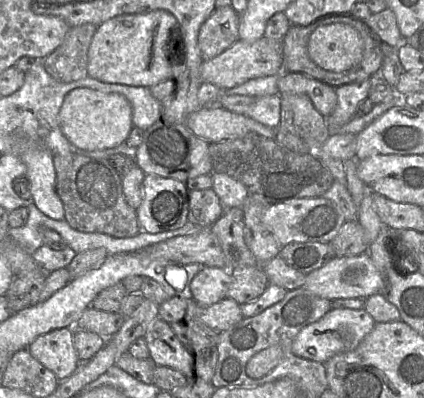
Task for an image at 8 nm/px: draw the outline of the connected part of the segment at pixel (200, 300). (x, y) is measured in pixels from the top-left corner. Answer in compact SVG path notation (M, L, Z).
M202 266L190 284L192 299L199 306L211 306L227 297L232 283L230 270Z

